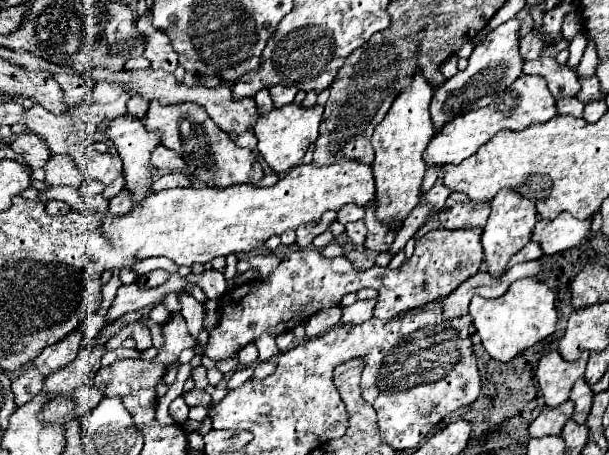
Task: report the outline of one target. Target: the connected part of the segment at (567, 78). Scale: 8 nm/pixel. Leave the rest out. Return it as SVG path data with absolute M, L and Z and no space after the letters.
M539 57L535 61L525 61L523 73L545 77L549 91L555 99L571 97L571 95L577 95L581 91L581 85L579 85L575 71L571 71L567 65L559 65L555 59Z

